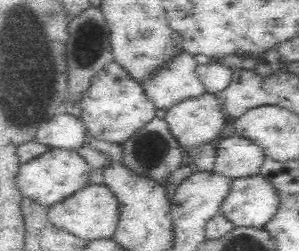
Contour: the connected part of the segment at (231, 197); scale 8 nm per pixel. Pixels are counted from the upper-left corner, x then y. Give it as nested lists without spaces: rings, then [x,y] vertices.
[[[258,174],[232,179],[220,213],[234,228],[264,228],[278,209],[277,194]]]

